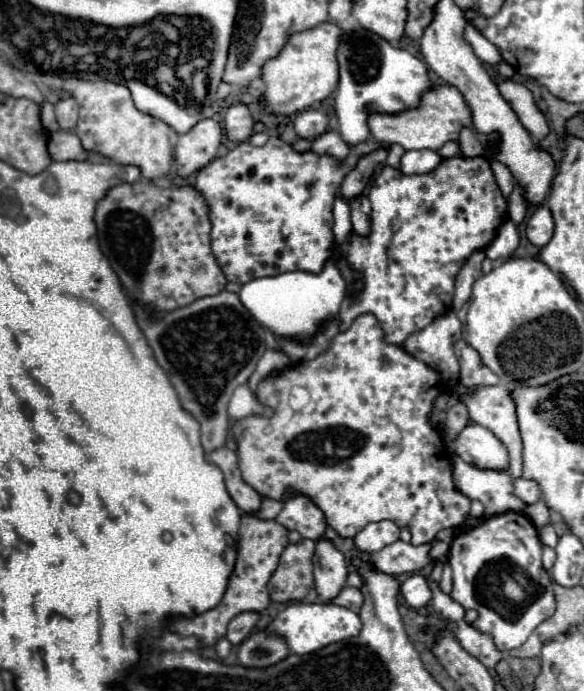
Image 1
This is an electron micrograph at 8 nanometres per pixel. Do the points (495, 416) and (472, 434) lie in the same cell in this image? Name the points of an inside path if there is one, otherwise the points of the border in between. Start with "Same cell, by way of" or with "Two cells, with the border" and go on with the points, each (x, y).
Two cells, with the border (473, 423), (489, 428), (498, 437), (498, 440), (500, 440), (500, 442), (504, 444), (509, 454), (508, 470)

